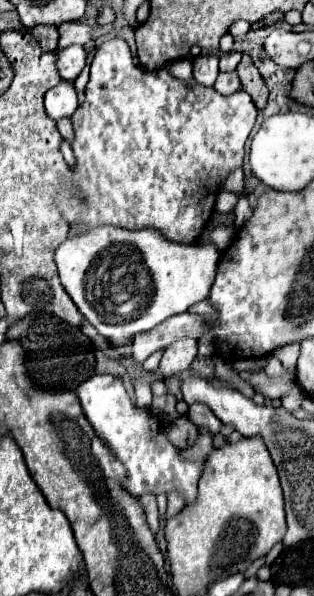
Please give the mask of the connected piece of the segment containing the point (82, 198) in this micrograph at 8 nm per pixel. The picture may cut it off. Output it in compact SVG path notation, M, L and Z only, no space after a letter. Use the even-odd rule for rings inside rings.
M114 37L98 47L98 53L96 53L96 57L92 61L92 67L90 67L90 81L88 81L86 91L84 91L84 103L72 115L74 141L70 145L72 145L72 151L74 151L74 157L76 157L76 167L72 169L70 185L62 187L60 193L56 195L56 205L58 205L60 213L62 213L62 217L70 223L70 227L76 229L76 233L90 231L90 229L94 229L98 225L114 225L114 227L122 227L122 229L154 227L154 229L162 231L162 235L168 237L170 241L194 243L200 237L200 233L204 231L206 221L210 219L210 215L214 211L216 195L218 195L218 189L220 189L224 177L228 177L236 167L242 167L244 145L246 145L246 139L248 139L248 135L250 135L250 131L252 131L252 127L256 123L256 115L258 115L258 111L256 111L256 107L252 103L252 97L246 91L240 89L238 93L232 93L230 97L224 97L224 95L216 93L216 89L204 87L204 85L196 83L194 79L190 83L184 83L182 79L172 77L166 67L158 69L158 71L146 71L144 67L138 67L134 63L128 43L124 39L120 39L120 37ZM70 187L76 187L80 193L78 195L70 193L68 191Z

